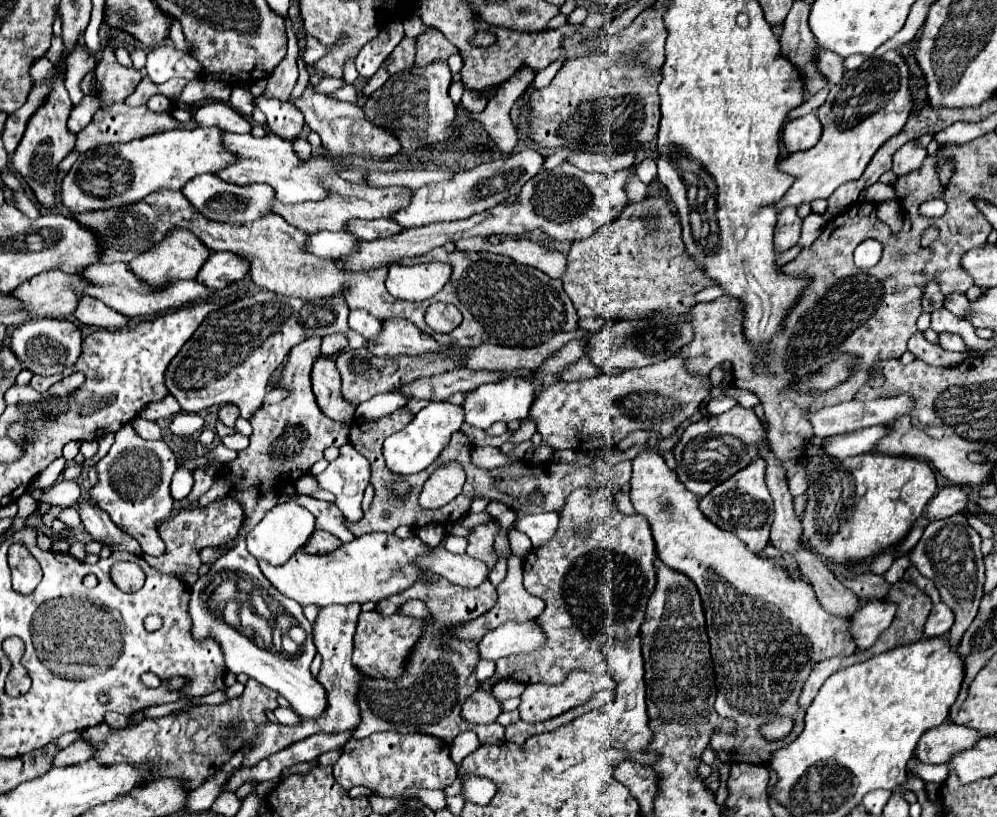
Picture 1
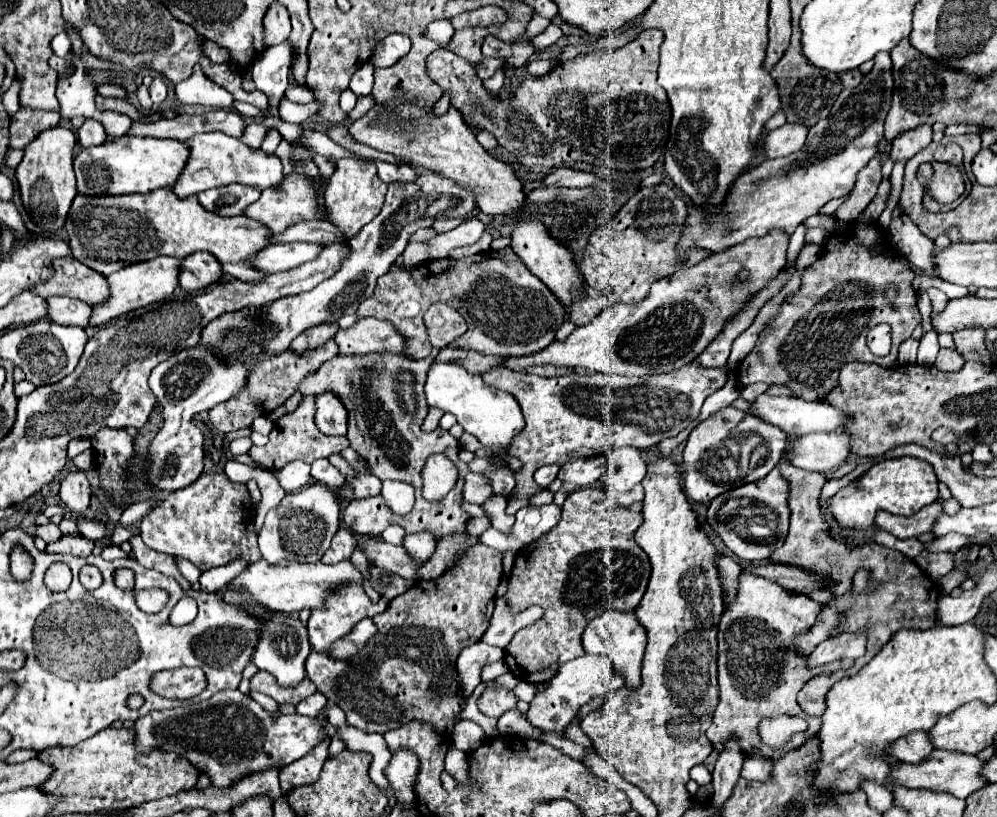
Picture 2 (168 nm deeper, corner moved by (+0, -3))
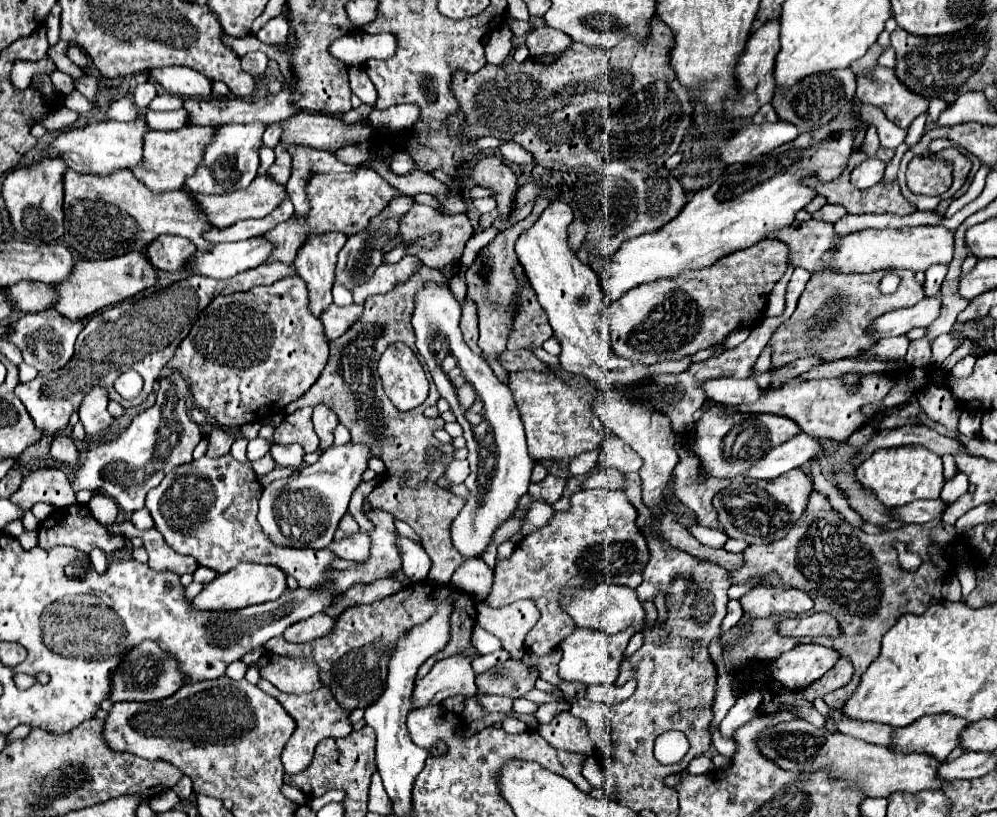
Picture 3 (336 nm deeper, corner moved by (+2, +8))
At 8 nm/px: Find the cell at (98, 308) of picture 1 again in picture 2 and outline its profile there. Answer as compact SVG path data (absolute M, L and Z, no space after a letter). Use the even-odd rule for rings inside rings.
M47 297L47 317L59 325L79 325L89 327L91 307L79 299L71 297Z

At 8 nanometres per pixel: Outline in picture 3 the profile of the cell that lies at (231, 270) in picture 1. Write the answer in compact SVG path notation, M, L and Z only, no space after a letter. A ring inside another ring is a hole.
M161 236L161 240L153 240L145 252L155 268L177 274L183 270L185 262L195 256L197 248L181 236Z

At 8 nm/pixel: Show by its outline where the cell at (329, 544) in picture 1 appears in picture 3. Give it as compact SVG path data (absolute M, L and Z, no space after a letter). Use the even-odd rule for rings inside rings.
M347 512L347 514L341 518L341 524L339 524L337 534L335 534L335 540L343 538L343 536L351 536L351 534L355 534L355 532L359 532L359 526L355 524L353 516Z

